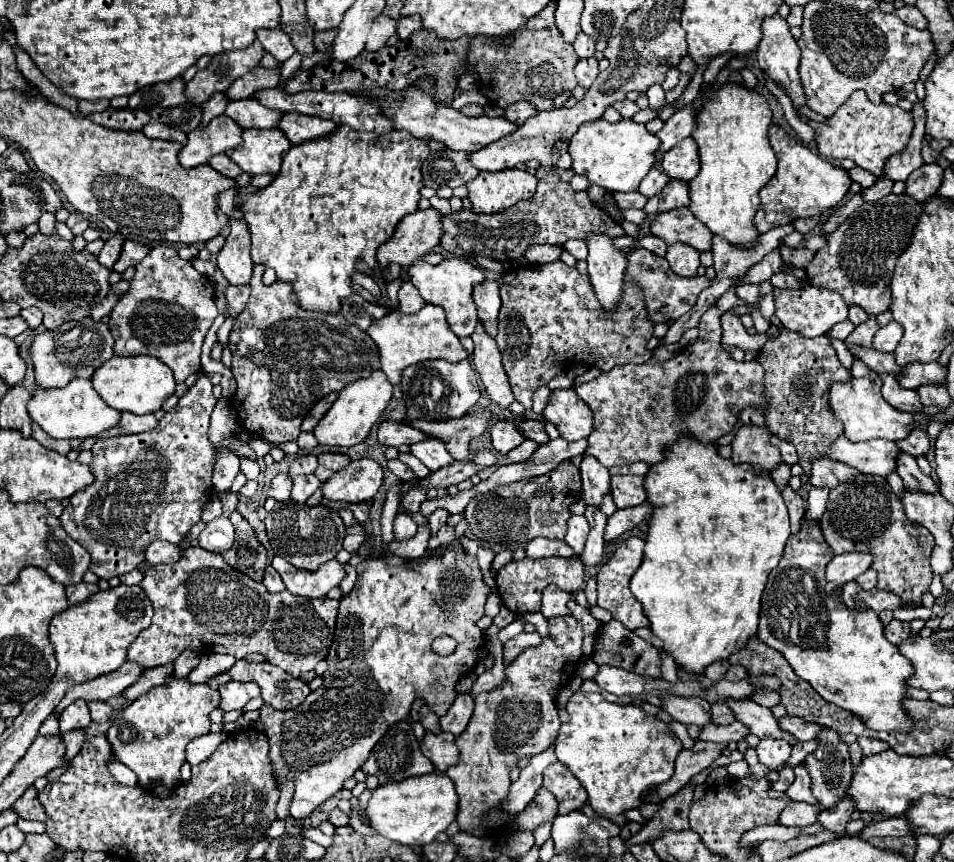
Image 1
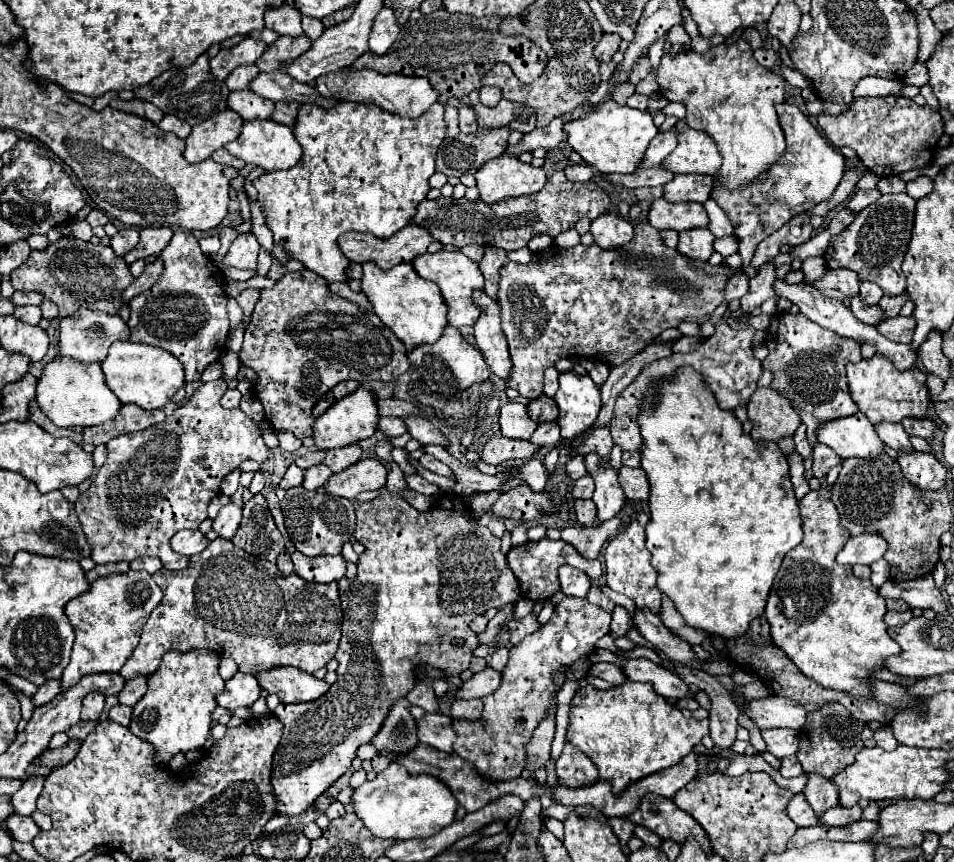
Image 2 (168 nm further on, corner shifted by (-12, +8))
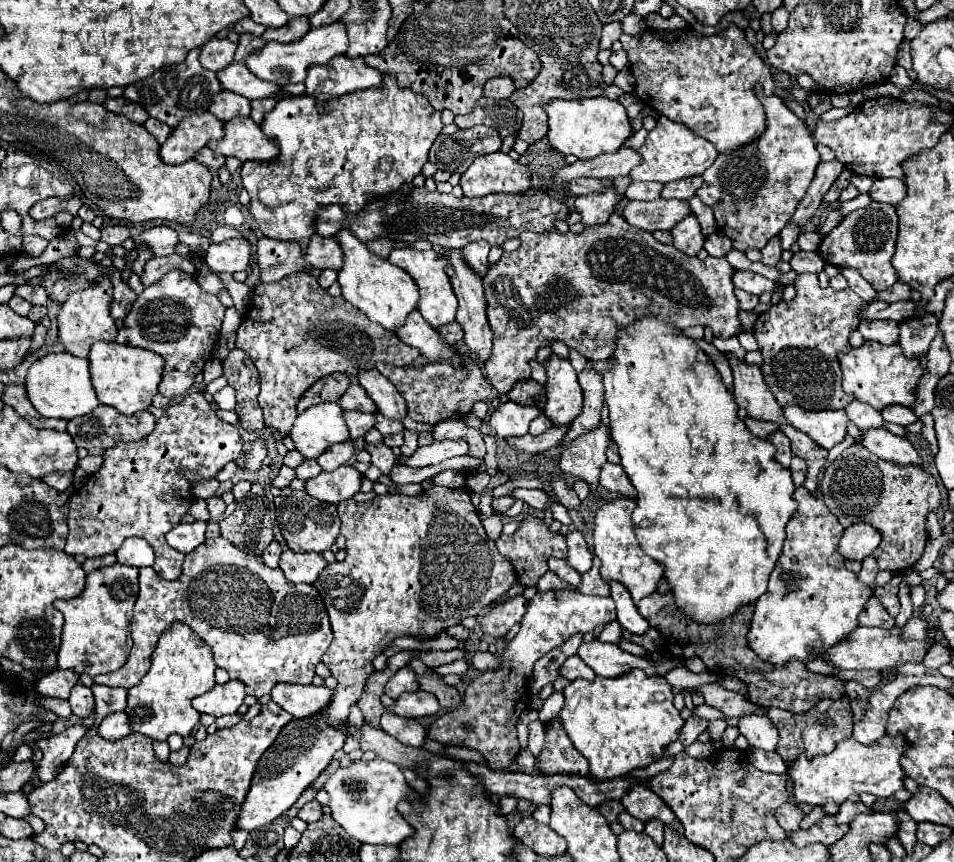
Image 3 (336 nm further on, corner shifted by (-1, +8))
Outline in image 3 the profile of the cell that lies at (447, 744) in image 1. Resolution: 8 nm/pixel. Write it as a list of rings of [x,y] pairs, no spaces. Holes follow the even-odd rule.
[[[386,711],[382,715],[382,719],[380,719],[380,727],[388,735],[394,735],[400,743],[406,743],[410,747],[424,747],[426,729],[416,719],[404,719],[404,717],[396,715],[396,713]]]

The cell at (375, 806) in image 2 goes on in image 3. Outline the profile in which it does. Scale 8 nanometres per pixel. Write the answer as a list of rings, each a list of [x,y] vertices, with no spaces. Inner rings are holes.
[[[376,757],[370,763],[352,761],[350,767],[340,767],[324,785],[330,795],[330,809],[332,817],[340,827],[360,843],[372,845],[400,845],[404,839],[412,837],[414,827],[398,813],[400,801],[414,801],[418,799],[416,789],[412,789],[400,771],[390,761]]]

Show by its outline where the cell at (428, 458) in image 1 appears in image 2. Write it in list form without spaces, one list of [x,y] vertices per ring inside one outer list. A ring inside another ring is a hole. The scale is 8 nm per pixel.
[[[413,415],[413,417],[403,417],[405,425],[407,425],[407,431],[411,437],[415,437],[421,445],[427,445],[427,443],[435,443],[435,445],[443,445],[447,449],[447,441],[445,437],[441,435],[439,427],[431,421],[427,421],[425,417],[421,415]]]

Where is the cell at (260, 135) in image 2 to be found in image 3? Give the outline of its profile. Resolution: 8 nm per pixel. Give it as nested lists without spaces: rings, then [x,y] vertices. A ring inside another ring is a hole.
[[[236,117],[226,121],[226,135],[218,141],[210,141],[208,147],[224,157],[238,157],[240,161],[272,161],[278,155],[278,147],[264,137],[262,127],[250,117]]]

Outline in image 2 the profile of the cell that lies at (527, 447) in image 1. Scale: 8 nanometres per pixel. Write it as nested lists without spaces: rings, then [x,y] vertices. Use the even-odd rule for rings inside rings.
[[[555,421],[539,423],[537,431],[531,435],[531,443],[539,443],[539,447],[553,447],[559,439],[559,425]]]

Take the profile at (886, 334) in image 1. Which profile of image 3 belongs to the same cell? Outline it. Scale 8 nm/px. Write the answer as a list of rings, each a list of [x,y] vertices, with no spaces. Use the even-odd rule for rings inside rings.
[[[862,321],[858,331],[866,341],[878,341],[882,345],[894,345],[900,337],[900,327],[896,321]]]

